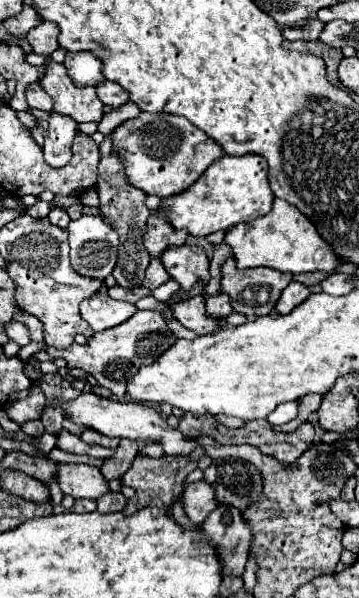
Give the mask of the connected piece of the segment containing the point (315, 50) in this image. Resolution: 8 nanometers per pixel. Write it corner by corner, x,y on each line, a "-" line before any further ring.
283,40
283,46
285,48
291,48
291,50
299,50
299,52
309,52
309,54
315,54
319,58
323,58
325,66
327,66
327,78
331,84
339,84
339,78
337,78
337,66
343,58
341,50
339,48
333,48
333,46
327,46
327,44
321,44
319,40
315,42
305,42
305,40
299,40
299,42
289,42
289,40

